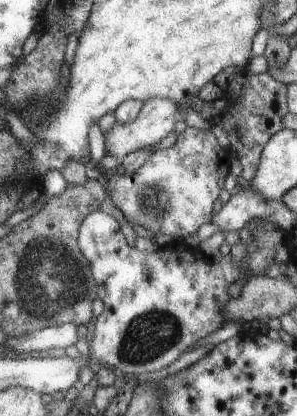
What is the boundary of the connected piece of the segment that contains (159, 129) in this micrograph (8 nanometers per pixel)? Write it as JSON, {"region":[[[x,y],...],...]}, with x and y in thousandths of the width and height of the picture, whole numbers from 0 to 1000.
{"region":[[[512,236],[478,248],[461,284],[431,300],[397,300],[391,293],[364,320],[343,320],[350,329],[354,373],[374,373],[407,385],[441,361],[495,356],[532,344],[582,315],[582,303],[606,286],[599,276],[599,248],[566,236]]]}

